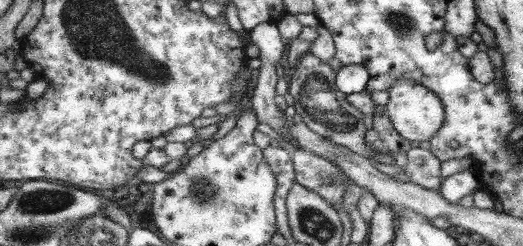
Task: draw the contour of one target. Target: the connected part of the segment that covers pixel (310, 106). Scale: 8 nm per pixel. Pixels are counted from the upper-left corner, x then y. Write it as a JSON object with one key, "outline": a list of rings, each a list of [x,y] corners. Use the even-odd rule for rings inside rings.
{"outline":[[[306,51],[299,57],[298,63],[294,65],[293,70],[294,73],[287,76],[288,92],[294,98],[293,105],[296,112],[300,114],[302,121],[312,131],[320,133],[324,138],[334,142],[334,144],[368,156],[373,162],[396,164],[394,154],[378,153],[370,143],[366,142],[365,115],[348,102],[347,94],[340,92],[336,88],[336,72],[334,72],[330,64],[315,57],[310,51]]]}

